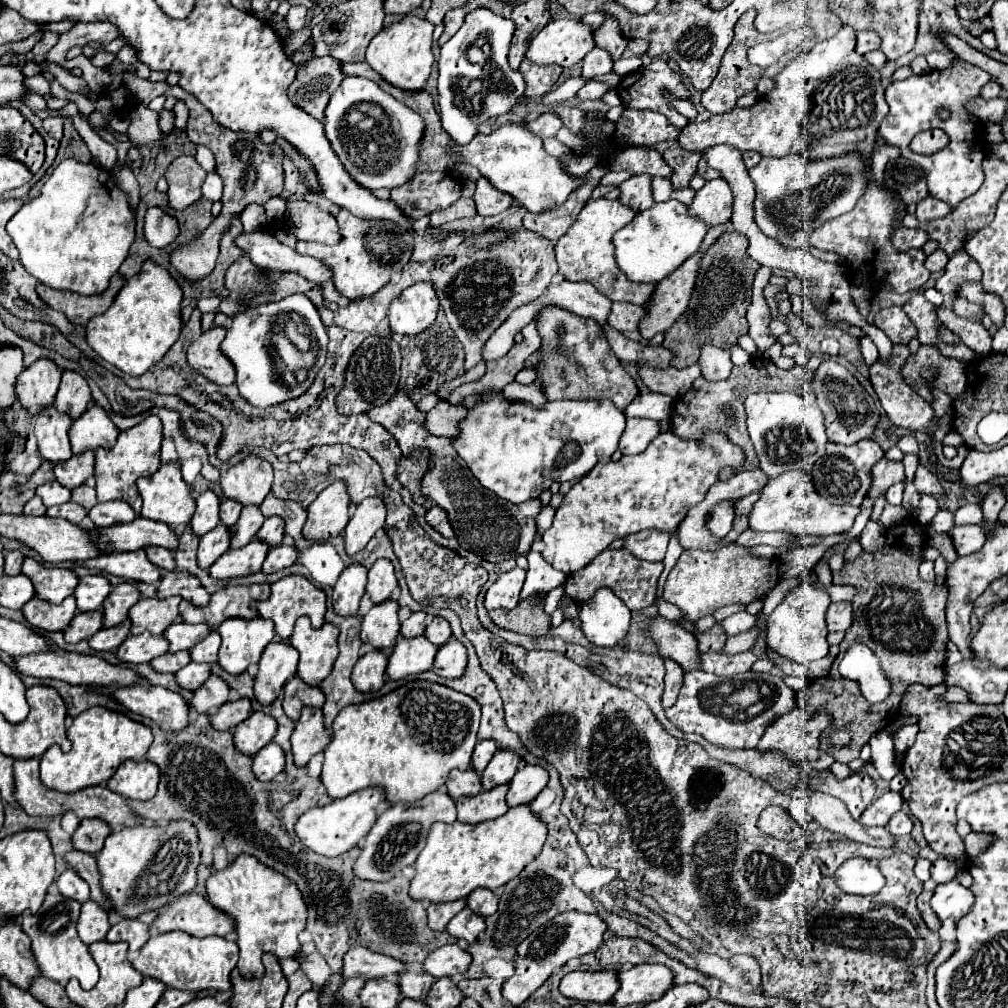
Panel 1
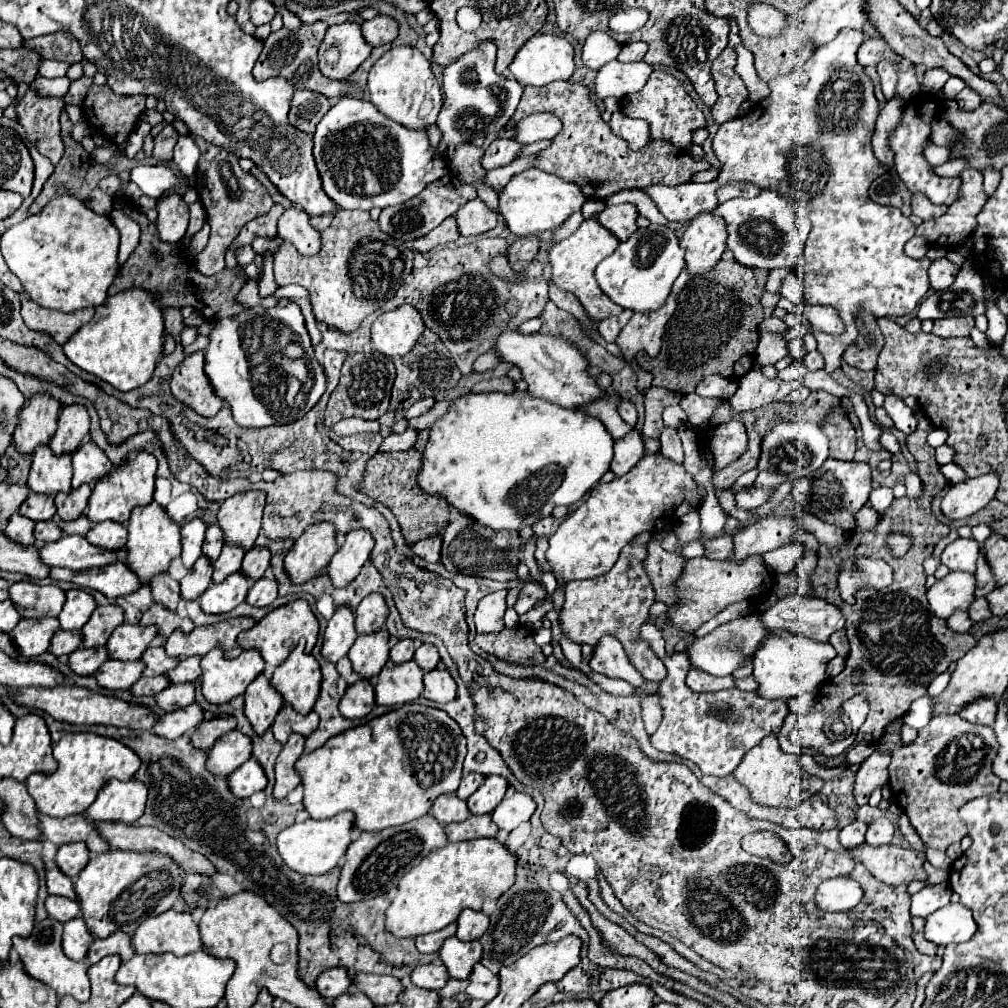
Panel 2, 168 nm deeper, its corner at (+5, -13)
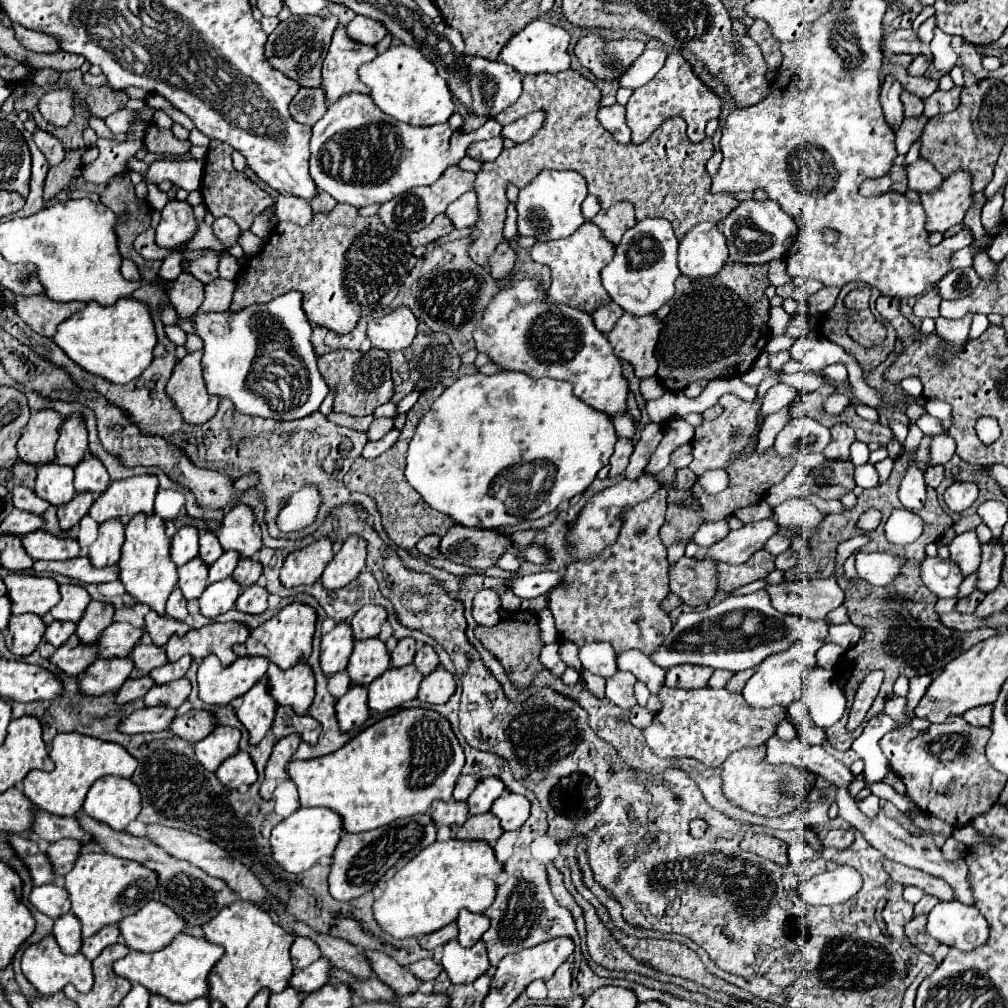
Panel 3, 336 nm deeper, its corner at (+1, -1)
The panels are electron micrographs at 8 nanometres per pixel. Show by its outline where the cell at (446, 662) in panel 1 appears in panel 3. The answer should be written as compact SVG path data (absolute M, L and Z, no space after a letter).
M439 666L433 674L423 678L417 698L431 704L445 704L453 696L453 692L455 692L453 674L449 674L445 668Z

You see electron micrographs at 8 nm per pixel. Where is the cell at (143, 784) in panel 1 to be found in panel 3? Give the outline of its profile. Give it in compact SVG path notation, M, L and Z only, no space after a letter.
M99 778L87 792L83 812L113 830L125 830L141 810L141 794L127 778Z

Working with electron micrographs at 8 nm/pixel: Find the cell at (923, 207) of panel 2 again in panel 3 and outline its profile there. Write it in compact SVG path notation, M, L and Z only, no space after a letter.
M917 158L913 164L907 166L907 180L911 190L925 194L929 190L935 190L941 184L943 176L935 170L935 166L929 160Z

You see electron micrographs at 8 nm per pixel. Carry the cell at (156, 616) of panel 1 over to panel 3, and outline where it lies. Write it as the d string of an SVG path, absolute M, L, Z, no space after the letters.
M125 622L111 624L97 638L97 658L125 658L141 640L143 630Z

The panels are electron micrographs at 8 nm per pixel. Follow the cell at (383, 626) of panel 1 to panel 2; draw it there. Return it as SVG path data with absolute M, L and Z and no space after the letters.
M379 630L373 634L361 634L349 650L349 660L353 670L361 678L373 678L389 660L389 632Z

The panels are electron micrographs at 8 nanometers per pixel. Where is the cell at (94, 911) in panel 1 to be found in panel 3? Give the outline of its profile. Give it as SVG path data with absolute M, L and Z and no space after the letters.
M65 914L55 920L53 938L65 954L77 954L81 948L81 924L71 914Z

